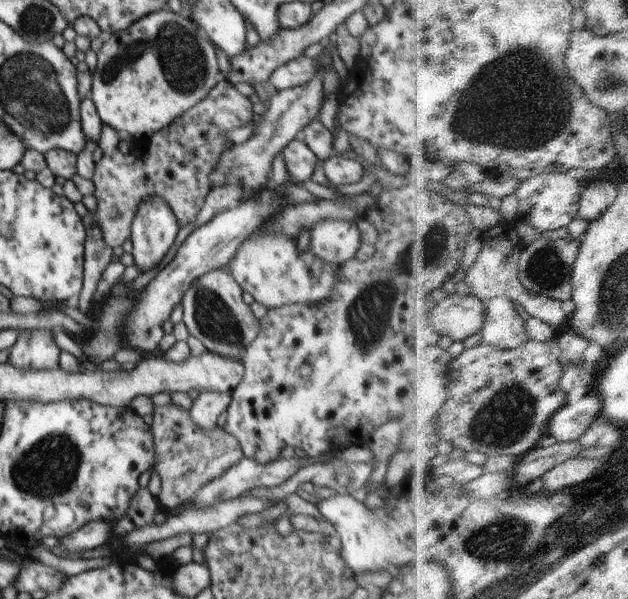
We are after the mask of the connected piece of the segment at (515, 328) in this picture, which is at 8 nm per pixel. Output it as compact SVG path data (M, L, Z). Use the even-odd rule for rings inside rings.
M497 296L485 302L488 323L483 330L483 342L498 349L515 349L531 342L524 333L525 323L520 319L514 301Z

